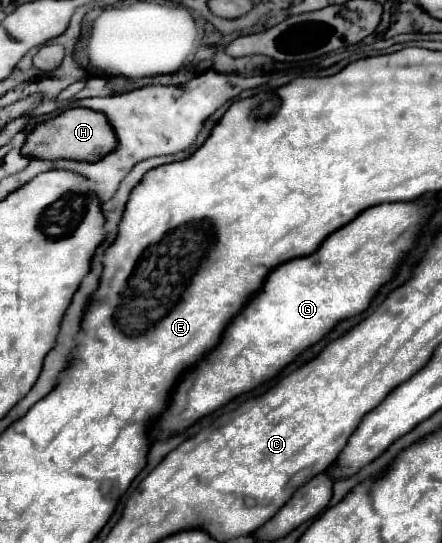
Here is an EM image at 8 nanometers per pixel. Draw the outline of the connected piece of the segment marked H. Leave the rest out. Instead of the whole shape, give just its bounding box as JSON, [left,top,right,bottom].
[23,108,117,162]

